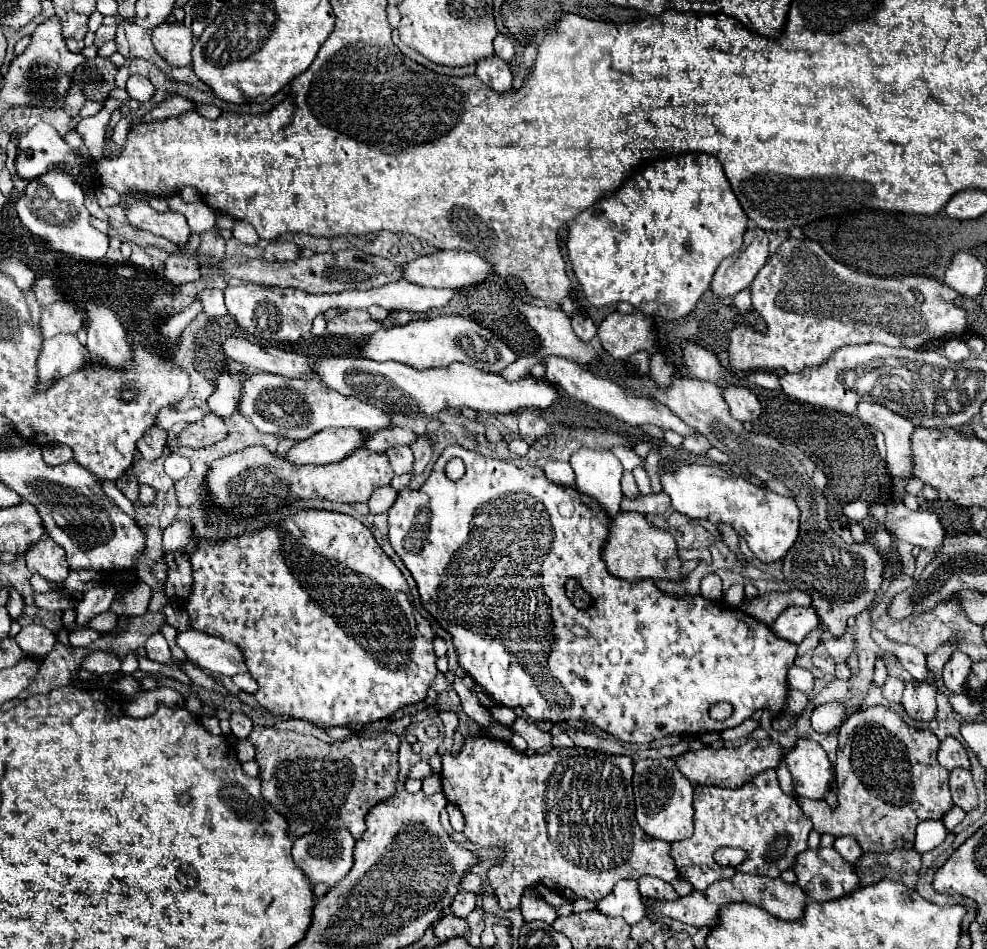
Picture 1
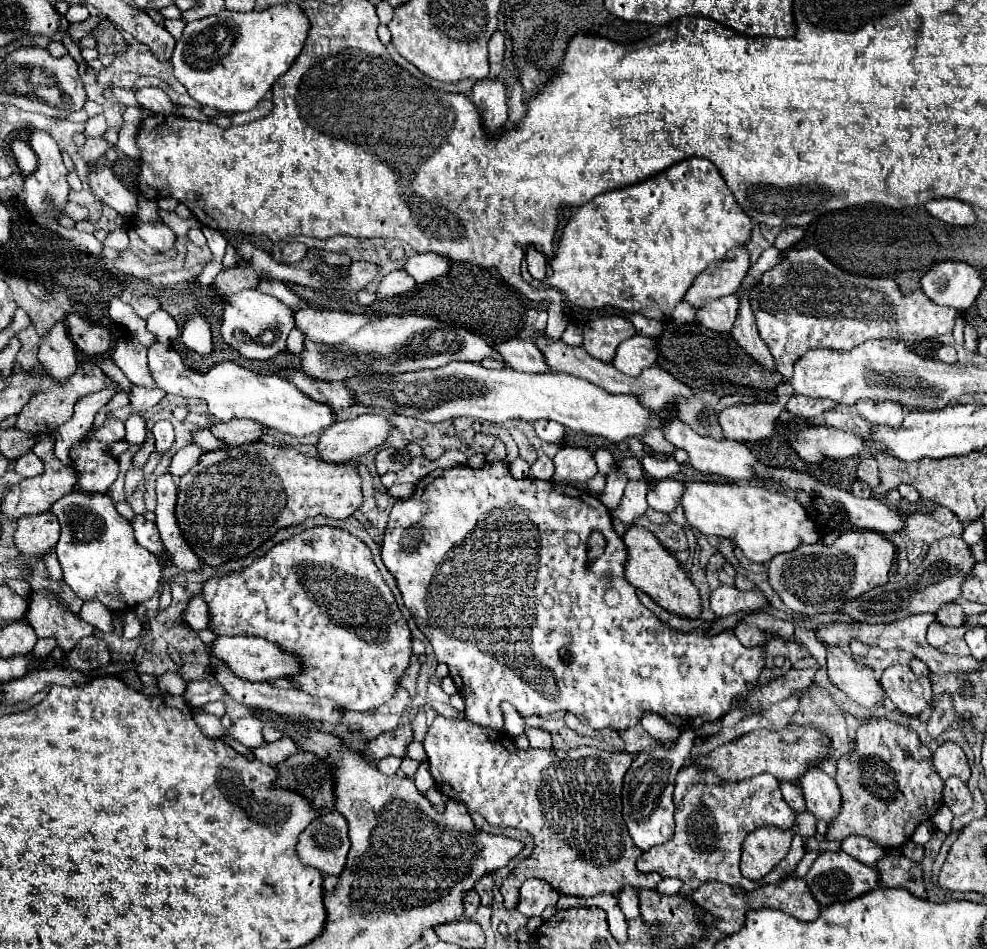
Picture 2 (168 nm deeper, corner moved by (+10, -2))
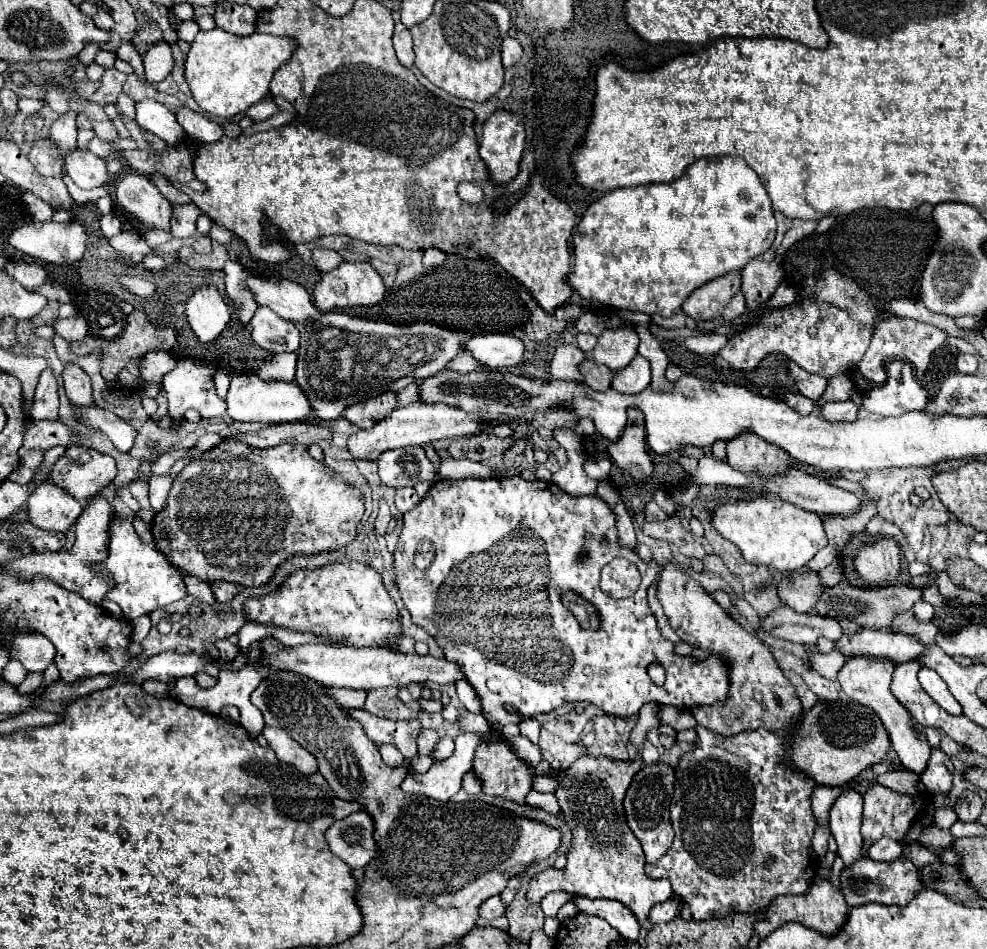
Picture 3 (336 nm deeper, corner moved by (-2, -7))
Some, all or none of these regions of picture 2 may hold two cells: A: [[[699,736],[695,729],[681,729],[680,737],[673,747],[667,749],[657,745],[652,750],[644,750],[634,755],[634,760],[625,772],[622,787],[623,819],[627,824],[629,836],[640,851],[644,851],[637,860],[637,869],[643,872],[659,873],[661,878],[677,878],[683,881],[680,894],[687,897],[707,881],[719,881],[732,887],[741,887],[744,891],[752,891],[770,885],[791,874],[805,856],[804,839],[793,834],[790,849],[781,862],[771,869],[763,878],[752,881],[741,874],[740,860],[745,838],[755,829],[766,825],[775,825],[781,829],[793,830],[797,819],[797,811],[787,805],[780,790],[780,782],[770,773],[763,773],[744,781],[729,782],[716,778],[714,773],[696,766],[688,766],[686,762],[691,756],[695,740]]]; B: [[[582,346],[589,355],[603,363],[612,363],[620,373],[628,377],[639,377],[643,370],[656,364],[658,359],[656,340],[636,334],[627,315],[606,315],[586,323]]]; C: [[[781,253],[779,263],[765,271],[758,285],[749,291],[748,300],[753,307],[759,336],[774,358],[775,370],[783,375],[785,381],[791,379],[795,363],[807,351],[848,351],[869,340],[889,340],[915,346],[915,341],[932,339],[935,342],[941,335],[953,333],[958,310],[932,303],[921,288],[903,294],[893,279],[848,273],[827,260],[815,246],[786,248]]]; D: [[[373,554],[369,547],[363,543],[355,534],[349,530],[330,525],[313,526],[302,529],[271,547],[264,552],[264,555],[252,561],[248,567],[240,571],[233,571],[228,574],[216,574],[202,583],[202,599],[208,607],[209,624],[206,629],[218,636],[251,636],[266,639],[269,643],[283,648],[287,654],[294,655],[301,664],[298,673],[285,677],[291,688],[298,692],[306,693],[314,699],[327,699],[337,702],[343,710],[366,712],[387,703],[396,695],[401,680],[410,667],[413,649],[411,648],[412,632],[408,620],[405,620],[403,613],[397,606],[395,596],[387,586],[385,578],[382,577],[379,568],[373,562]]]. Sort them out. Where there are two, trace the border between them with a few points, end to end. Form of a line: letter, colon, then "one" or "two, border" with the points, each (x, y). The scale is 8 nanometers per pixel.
A: two, border (686, 765), (676, 774), (674, 780), (674, 832), (670, 838), (644, 852)
B: two, border (636, 334), (624, 340), (615, 349), (612, 362)
C: one
D: one

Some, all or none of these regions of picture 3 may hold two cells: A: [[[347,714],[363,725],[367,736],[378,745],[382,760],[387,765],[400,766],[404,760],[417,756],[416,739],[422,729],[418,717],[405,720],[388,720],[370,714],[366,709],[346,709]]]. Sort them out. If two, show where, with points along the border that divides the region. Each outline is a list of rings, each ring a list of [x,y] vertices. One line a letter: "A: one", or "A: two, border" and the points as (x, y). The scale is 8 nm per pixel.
A: two, border (378, 745), (381, 743), (392, 743), (406, 758)

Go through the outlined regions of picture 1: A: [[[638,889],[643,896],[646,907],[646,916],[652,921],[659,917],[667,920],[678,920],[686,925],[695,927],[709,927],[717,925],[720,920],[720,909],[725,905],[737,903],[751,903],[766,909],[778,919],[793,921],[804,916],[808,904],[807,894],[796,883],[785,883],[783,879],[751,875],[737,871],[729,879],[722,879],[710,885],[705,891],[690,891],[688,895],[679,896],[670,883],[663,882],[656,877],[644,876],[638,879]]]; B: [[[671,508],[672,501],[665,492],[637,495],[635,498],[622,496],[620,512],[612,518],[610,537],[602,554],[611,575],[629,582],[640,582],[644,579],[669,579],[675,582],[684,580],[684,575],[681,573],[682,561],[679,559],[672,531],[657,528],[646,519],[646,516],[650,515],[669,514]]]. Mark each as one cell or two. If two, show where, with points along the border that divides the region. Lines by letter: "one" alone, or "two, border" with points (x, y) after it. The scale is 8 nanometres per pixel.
A: two, border (680, 896), (672, 900), (647, 899), (645, 901)
B: two, border (620, 510), (641, 512), (645, 516)

